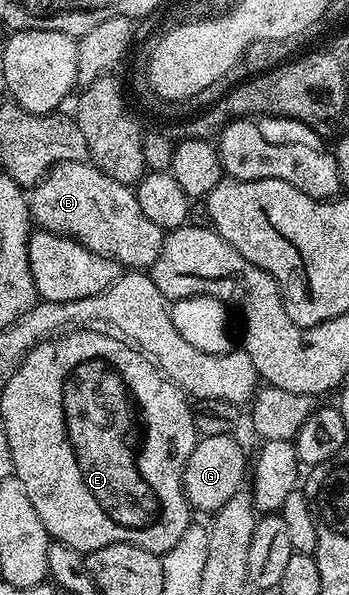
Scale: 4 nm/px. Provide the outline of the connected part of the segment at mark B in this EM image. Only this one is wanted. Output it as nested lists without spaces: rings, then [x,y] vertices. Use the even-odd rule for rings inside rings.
[[[91,162],[59,163],[52,168],[28,195],[28,214],[37,228],[52,231],[56,235],[66,235],[78,240],[83,247],[112,259],[124,269],[150,269],[164,244],[165,228],[154,225],[146,213],[142,213],[139,194],[129,184],[114,181]]]

